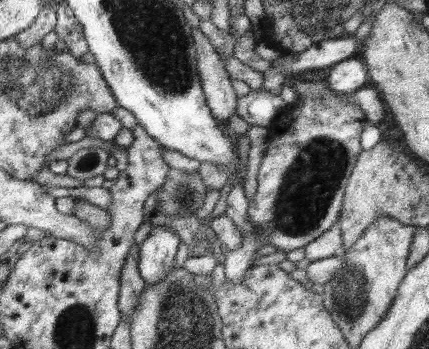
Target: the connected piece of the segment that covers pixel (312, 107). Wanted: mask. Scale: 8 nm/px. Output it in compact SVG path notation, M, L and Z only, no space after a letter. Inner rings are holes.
M329 87L300 97L301 101L288 105L268 129L270 140L257 174L257 191L247 207L251 223L262 233L266 243L275 245L277 251L285 252L307 246L340 218L348 182L359 155L364 151L360 136L367 121L357 103L347 101L345 94L339 94Z

